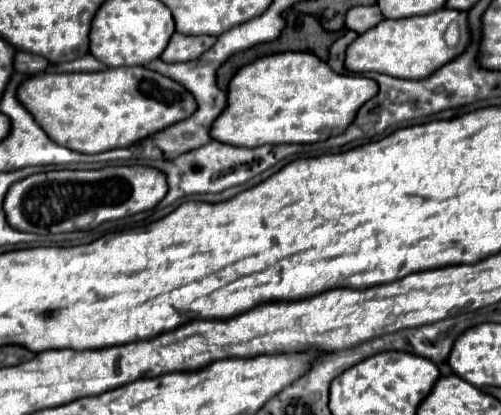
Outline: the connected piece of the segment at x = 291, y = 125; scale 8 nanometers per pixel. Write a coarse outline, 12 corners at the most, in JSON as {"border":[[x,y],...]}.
{"border":[[312,53],[248,63],[216,141],[318,143],[378,93]]}

